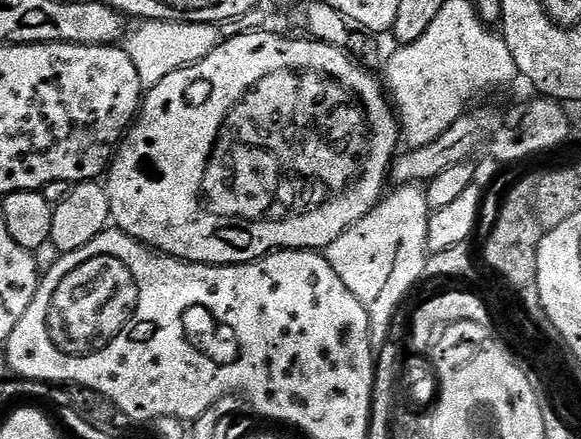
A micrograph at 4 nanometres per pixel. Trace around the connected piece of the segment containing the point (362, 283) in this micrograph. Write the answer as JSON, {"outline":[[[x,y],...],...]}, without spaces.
{"outline":[[[404,184],[393,189],[395,192],[387,191],[379,200],[378,205],[371,212],[364,212],[358,221],[336,242],[332,242],[324,249],[324,255],[332,270],[340,274],[340,282],[360,298],[360,306],[368,310],[368,322],[370,323],[370,339],[375,345],[381,346],[387,343],[390,332],[390,323],[398,312],[398,303],[410,292],[410,287],[417,282],[428,268],[428,249],[426,239],[428,238],[428,222],[430,221],[431,206],[426,197],[426,188],[418,184]]]}

